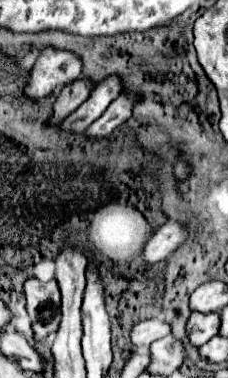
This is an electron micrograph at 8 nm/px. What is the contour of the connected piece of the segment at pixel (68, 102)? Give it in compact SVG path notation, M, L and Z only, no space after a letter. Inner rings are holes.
M76 79L74 83L70 85L64 85L64 89L60 91L56 103L54 103L54 113L52 113L52 121L54 123L60 123L64 121L72 111L78 109L78 105L82 105L90 91L92 91L94 85L90 85L90 81L82 81L82 79Z

